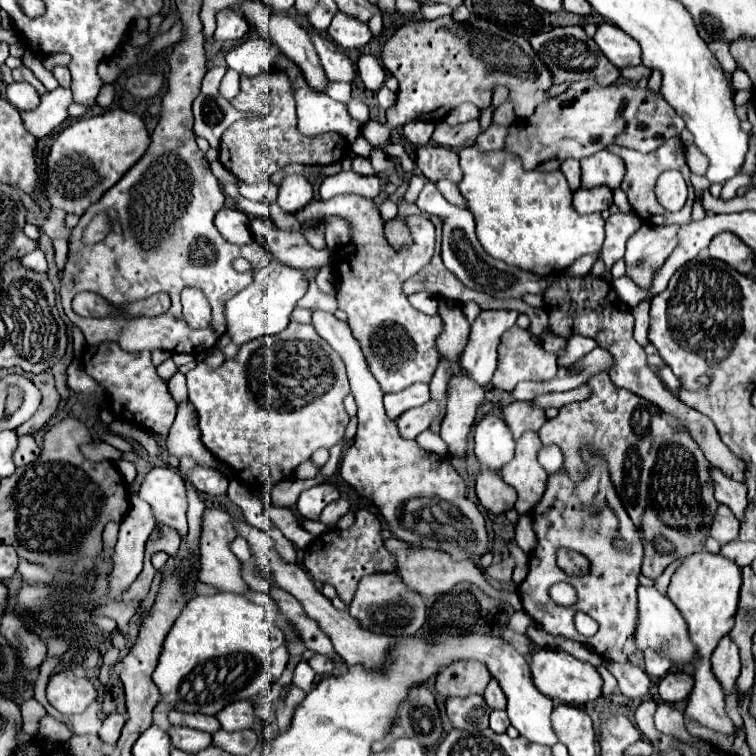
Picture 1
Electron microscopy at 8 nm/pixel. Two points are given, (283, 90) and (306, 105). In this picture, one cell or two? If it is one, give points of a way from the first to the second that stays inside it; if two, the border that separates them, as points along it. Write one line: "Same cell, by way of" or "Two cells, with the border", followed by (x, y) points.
Two cells, with the border (275, 68), (283, 69), (294, 83), (298, 127), (304, 135), (320, 136), (325, 132), (335, 131), (342, 134), (352, 143)

